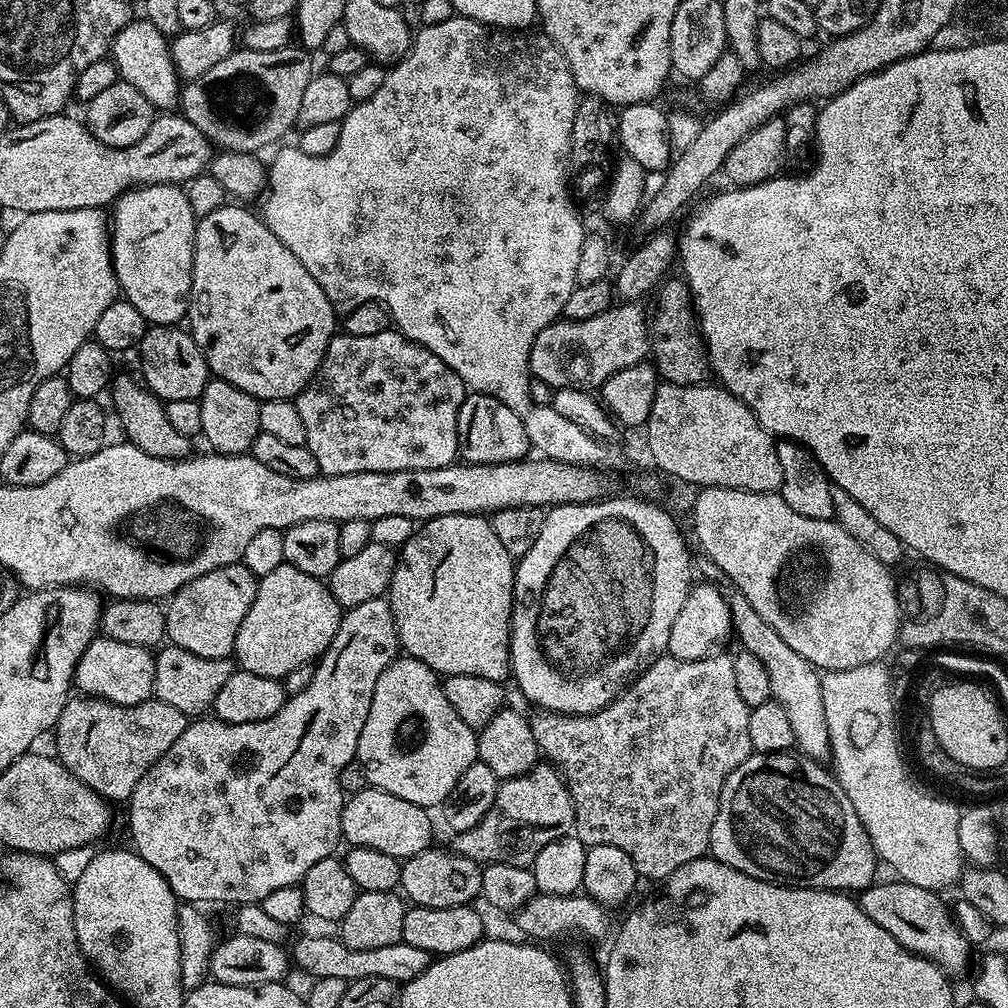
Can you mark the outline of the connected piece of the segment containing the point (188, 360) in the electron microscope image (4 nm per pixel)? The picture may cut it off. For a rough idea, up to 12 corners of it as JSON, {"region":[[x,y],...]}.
{"region":[[149,327],[140,372],[167,402],[199,400],[210,373],[191,331]]}

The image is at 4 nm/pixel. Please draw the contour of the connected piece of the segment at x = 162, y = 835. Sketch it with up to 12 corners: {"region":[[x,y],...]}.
{"region":[[341,615],[302,694],[196,718],[127,801],[177,901],[258,904],[341,843],[398,656]]}

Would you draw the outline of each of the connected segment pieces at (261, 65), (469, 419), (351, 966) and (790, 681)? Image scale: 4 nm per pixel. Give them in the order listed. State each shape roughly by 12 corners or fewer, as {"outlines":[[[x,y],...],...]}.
{"outlines":[[[231,52],[179,111],[226,152],[297,127],[309,53]],[[465,395],[459,459],[504,464],[530,452],[526,429],[498,398]],[[304,936],[290,960],[312,978],[408,984],[432,965],[406,943],[354,950]],[[729,591],[739,647],[766,666],[794,744],[829,759],[821,673]]]}

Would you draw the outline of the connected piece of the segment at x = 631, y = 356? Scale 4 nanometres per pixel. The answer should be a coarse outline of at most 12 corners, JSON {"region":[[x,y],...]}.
{"region":[[636,302],[555,320],[529,373],[552,389],[599,389],[649,355]]}

